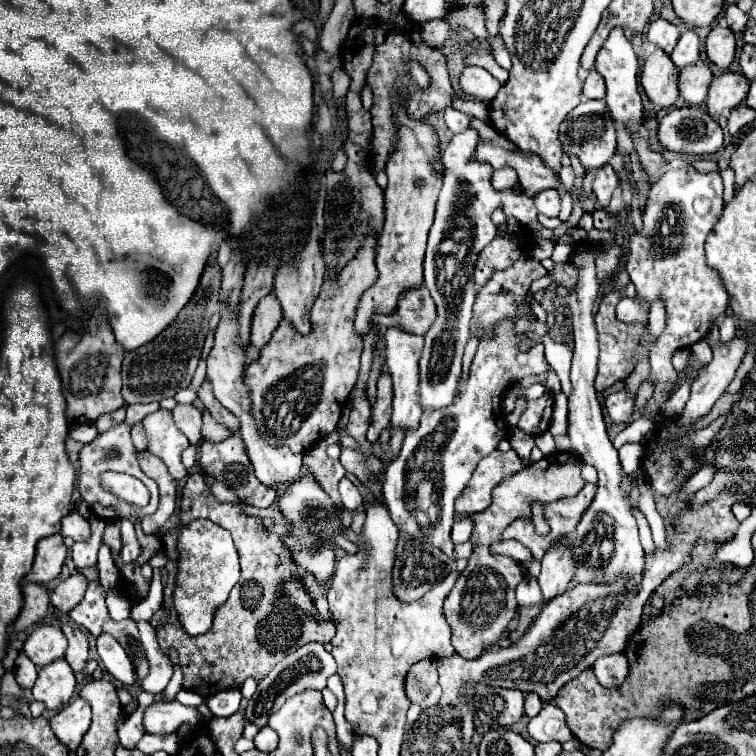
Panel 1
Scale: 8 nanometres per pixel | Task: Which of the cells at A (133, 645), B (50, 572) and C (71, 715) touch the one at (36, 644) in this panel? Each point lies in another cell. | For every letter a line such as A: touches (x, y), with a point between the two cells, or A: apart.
A: apart
B: apart
C: apart

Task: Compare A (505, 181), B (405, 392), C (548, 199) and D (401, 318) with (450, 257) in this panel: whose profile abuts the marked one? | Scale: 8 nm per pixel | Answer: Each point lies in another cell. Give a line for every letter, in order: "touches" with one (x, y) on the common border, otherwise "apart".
A: touches (493, 186)
B: touches (418, 376)
C: touches (535, 205)
D: touches (435, 306)

